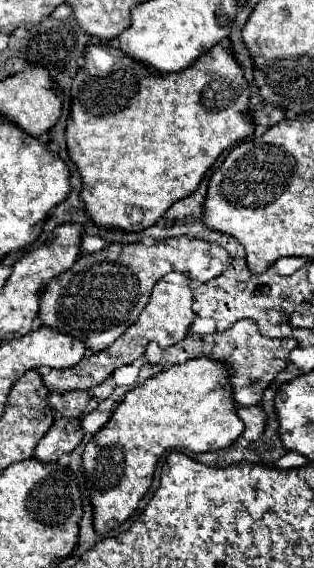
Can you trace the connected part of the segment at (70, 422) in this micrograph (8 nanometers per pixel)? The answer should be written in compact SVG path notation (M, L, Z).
M57 418L49 432L39 440L33 456L39 462L57 462L63 454L77 448L81 438L83 432L79 428L79 418Z

